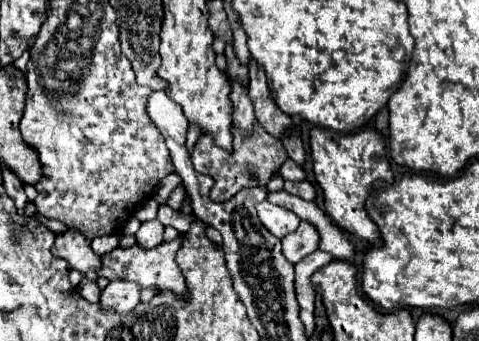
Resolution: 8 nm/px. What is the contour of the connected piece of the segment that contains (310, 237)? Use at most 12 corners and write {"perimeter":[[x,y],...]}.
{"perimeter":[[307,220],[283,238],[283,254],[297,264],[319,248],[319,232]]}

